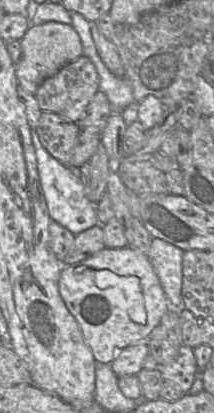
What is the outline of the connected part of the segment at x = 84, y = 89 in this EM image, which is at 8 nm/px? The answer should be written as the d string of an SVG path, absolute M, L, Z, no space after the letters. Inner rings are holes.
M82 55L66 64L56 74L46 78L39 86L35 97L43 112L52 112L72 122L85 118L88 104L99 91L99 75L92 61Z

